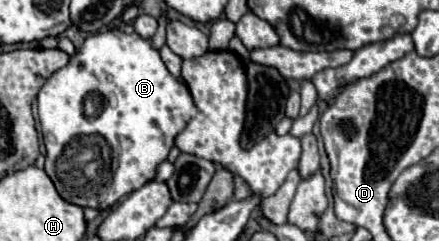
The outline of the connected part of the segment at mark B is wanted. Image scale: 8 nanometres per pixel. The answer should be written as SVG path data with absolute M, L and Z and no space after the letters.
M121 30L89 34L83 44L75 48L69 64L57 70L41 86L37 108L47 148L45 172L53 180L57 192L71 204L101 210L151 182L157 166L175 146L175 134L179 134L179 130L183 130L183 126L195 116L191 92L169 74L151 40L141 38L137 32L125 34Z

